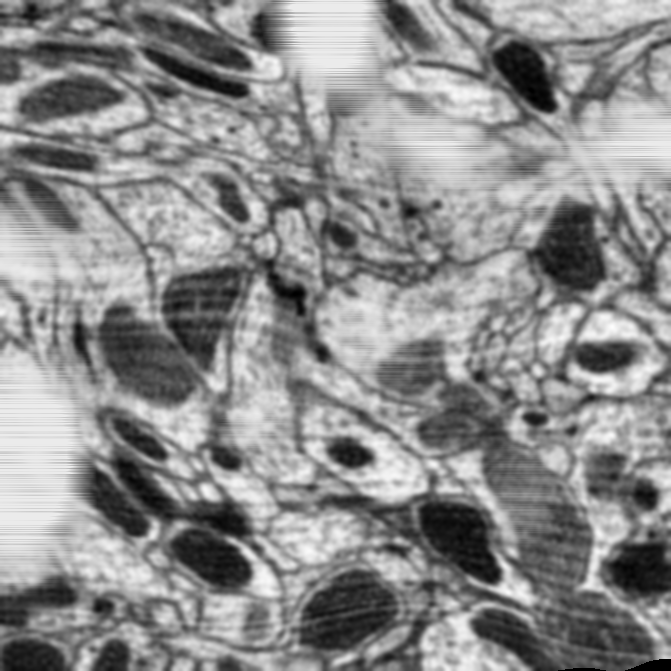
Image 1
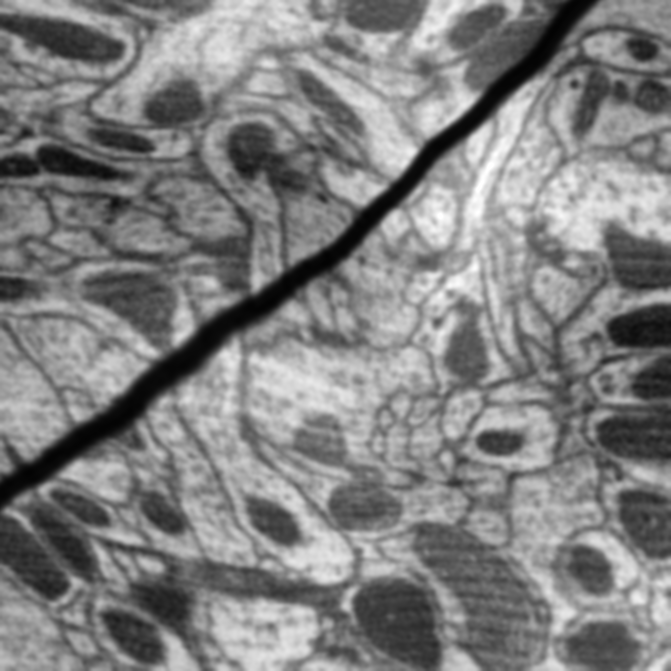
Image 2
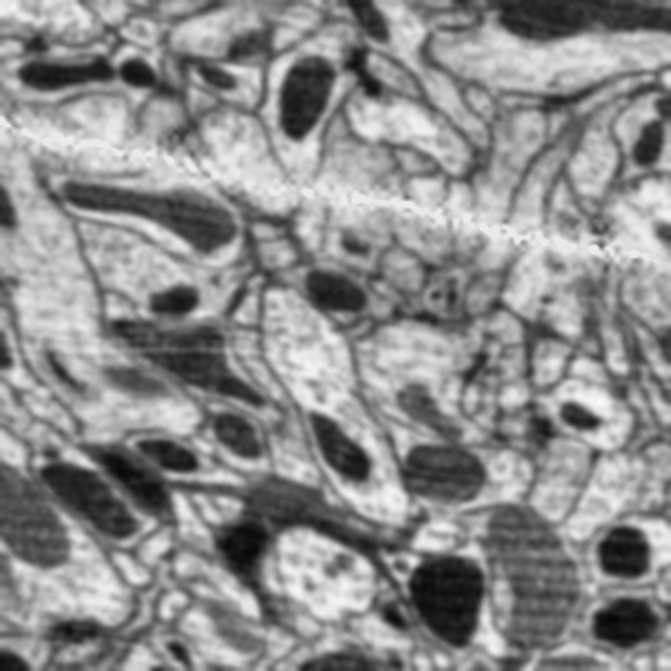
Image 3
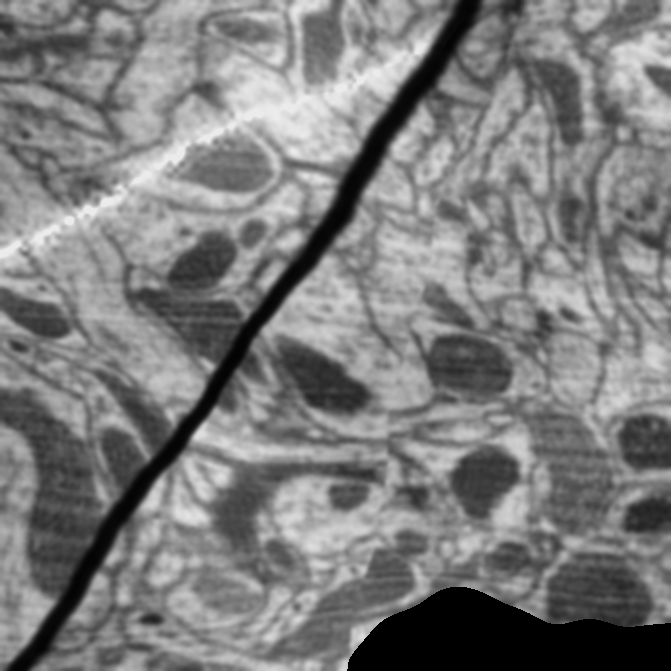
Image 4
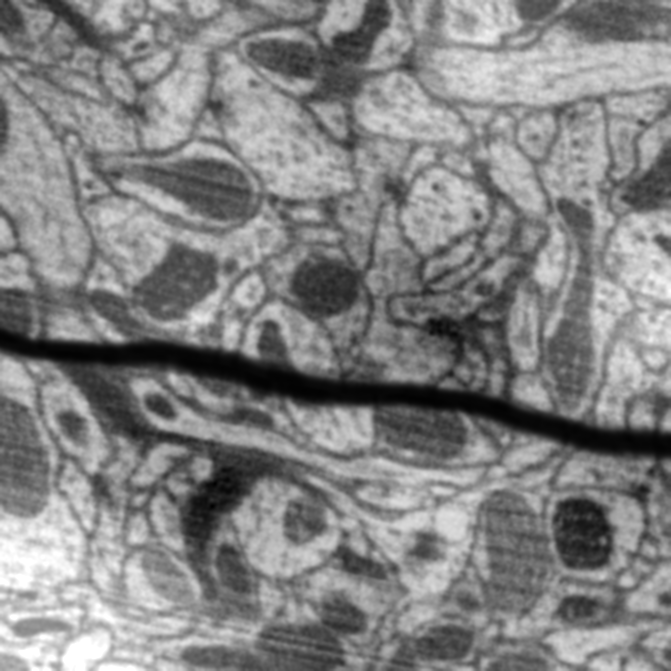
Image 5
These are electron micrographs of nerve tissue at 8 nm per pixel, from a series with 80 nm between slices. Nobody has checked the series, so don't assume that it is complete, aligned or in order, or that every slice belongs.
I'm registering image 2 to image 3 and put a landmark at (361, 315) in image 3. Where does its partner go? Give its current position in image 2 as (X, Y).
(272, 323)

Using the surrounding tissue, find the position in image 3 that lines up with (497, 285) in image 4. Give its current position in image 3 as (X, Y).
(494, 396)

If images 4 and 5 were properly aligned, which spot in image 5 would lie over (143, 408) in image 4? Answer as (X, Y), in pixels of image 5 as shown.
(97, 376)

